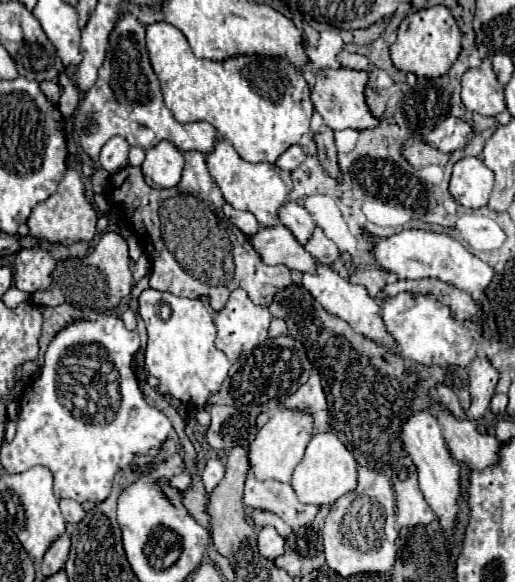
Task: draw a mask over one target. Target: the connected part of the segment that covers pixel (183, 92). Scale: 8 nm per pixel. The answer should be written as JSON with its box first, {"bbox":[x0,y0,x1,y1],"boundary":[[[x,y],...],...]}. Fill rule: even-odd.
{"bbox":[146,21,314,163],"boundary":[[[164,21],[146,27],[146,47],[166,107],[174,119],[178,123],[208,121],[234,145],[242,159],[250,163],[274,163],[286,147],[298,143],[310,131],[314,113],[310,87],[300,69],[288,59],[264,55],[238,55],[226,61],[198,59],[190,51],[186,37]],[[252,75],[256,75],[254,81]]]}

